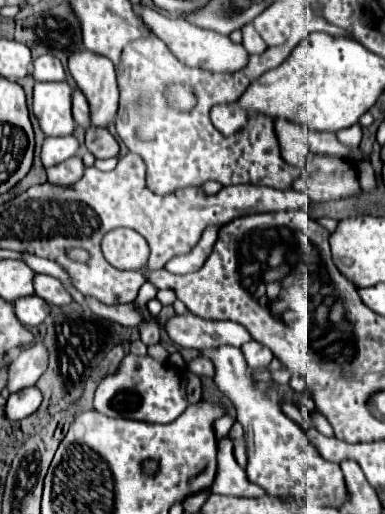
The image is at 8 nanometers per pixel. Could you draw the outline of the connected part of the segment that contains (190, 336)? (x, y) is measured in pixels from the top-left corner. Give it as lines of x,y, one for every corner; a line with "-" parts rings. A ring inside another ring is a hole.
192,313
174,315
162,329
176,345
192,349
210,349
220,345
242,347
252,339
250,333
234,321
206,321

